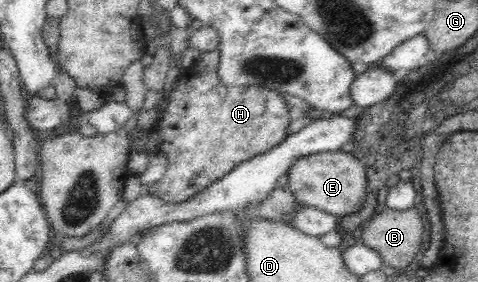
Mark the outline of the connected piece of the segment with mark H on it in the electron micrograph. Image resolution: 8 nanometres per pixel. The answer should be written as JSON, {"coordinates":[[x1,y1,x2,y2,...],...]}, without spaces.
{"coordinates":[[218,50,202,52,189,68,182,69,179,83,171,93,172,99,168,103,168,109,159,121,158,128,162,141,158,150,165,153,168,165,164,177,149,186,147,193,159,197,166,203,182,203,194,197,204,187,212,185,214,181,232,171,239,163,248,161,254,155,264,153,284,141,288,135,286,129,295,117,294,111,287,105,280,92,256,85,226,88,217,81,218,61,220,61]]}

